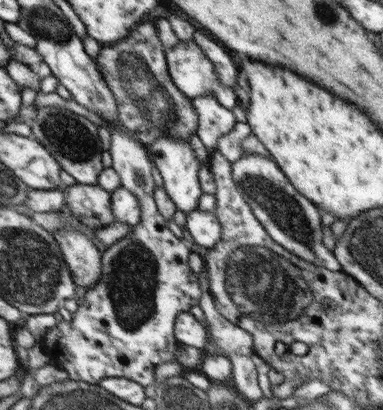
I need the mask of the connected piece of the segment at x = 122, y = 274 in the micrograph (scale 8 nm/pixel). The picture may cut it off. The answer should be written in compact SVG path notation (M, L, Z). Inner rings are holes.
M106 125L111 132L111 147L110 154L112 156L112 166L117 171L120 178L121 187L127 189L127 191L133 193L136 199L139 201L141 216L140 221L134 225L132 231L127 233L121 240L118 240L115 244L112 244L106 251L102 252L102 275L96 285L91 285L86 290L81 291L80 303L76 312L70 315L62 315L58 319L58 323L48 330L48 333L44 336L44 340L41 343L44 353L50 358L51 362L54 362L59 368L66 370L69 375L69 379L75 381L81 381L88 384L98 384L100 380L104 378L122 378L129 379L135 383L141 384L144 388L153 385L153 379L155 369L157 365L164 363L165 361L174 361L178 355L179 342L174 335L174 324L177 315L180 312L189 312L191 306L197 306L200 303L202 295L201 285L198 281L198 275L191 271L189 267L188 258L190 254L190 246L184 241L173 235L173 232L167 227L167 221L164 216L159 212L158 206L154 199L154 190L156 188L151 175L154 162L151 159L147 146L141 142L136 141L133 137L127 137L123 135L121 131L128 132L122 125Z

